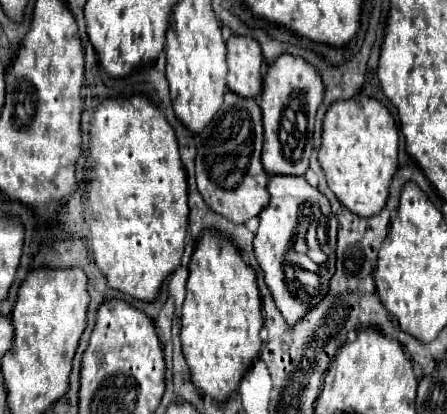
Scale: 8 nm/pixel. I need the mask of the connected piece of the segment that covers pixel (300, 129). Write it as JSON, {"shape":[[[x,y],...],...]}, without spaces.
{"shape":[[[280,55],[264,77],[264,87],[260,95],[260,109],[264,121],[264,149],[262,165],[270,175],[304,175],[310,165],[310,155],[314,149],[314,117],[322,103],[324,85],[318,71],[308,65],[302,57]]]}

